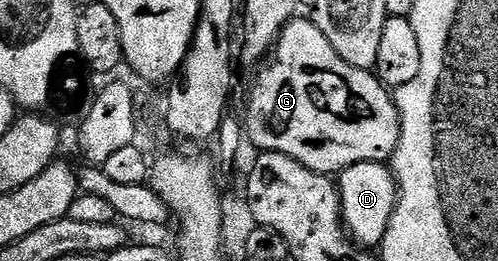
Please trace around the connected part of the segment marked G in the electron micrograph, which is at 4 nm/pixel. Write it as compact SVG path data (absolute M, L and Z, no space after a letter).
M296 17L290 23L284 25L283 31L279 35L279 41L273 48L273 54L263 69L264 71L256 77L255 84L251 87L251 96L247 99L247 115L245 111L246 138L253 146L259 147L255 149L258 149L260 152L276 151L277 153L285 153L285 157L293 157L293 161L305 165L305 169L315 171L319 175L335 177L349 165L357 165L358 163L387 163L399 147L401 121L399 120L400 114L392 92L383 86L383 82L380 81L374 70L366 71L365 69L357 69L353 65L349 65L349 61L345 61L345 57L341 57L341 53L337 53L337 49L333 49L333 45L329 45L329 37L325 37L325 33L321 33L321 29L317 29L317 25L310 18L302 19L302 17Z

